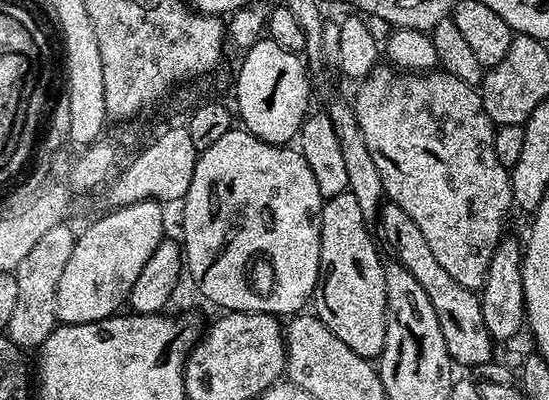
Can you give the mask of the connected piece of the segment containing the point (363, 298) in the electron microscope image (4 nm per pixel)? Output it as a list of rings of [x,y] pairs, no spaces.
[[[344,193],[325,199],[322,204],[322,243],[318,287],[312,299],[313,313],[352,352],[367,360],[377,359],[384,348],[386,331],[386,289],[384,288],[384,258],[378,255],[370,239],[371,227],[360,212],[356,196]]]

